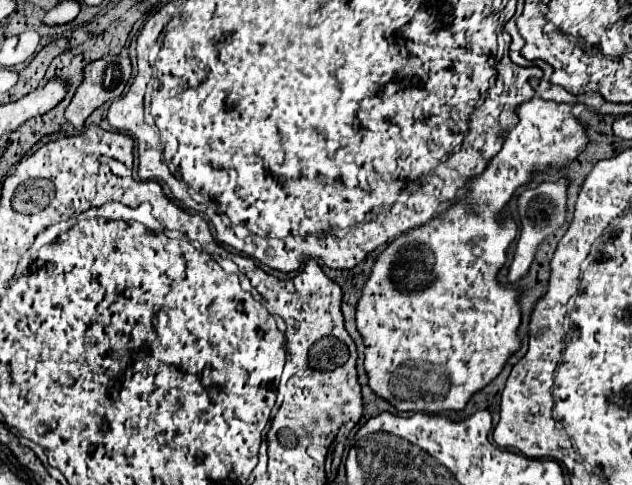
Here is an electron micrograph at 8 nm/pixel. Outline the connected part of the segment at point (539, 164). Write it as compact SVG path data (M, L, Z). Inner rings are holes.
M532 98L532 100L524 102L524 104L520 104L520 108L518 108L518 118L520 118L520 120L518 120L516 128L510 130L510 132L504 136L504 146L502 146L502 150L490 160L490 164L486 166L486 170L484 170L480 176L472 178L470 190L468 190L466 198L454 202L448 210L438 212L438 214L436 214L430 222L426 222L424 226L414 228L414 230L408 230L408 232L404 232L402 236L398 236L394 242L390 242L390 246L378 256L378 260L376 260L376 264L374 264L374 268L372 268L372 274L370 274L366 286L364 286L362 298L360 298L358 308L356 308L356 324L358 324L358 330L360 330L360 334L362 334L362 338L364 338L364 344L366 344L366 360L364 360L364 366L366 366L366 372L368 372L368 376L370 376L368 384L370 384L370 388L372 388L378 396L382 396L384 400L388 400L390 404L394 404L398 410L428 412L428 414L438 414L438 412L442 412L442 410L462 410L462 408L466 406L466 402L470 400L470 396L472 396L474 392L482 390L486 384L490 384L490 380L496 378L496 376L500 374L500 370L502 370L502 366L506 364L508 356L514 354L514 352L520 348L520 340L518 340L518 336L516 336L516 328L518 328L518 324L520 324L520 308L518 308L518 304L516 304L518 292L514 292L514 290L510 290L510 288L502 288L502 286L498 286L498 282L496 282L496 272L498 272L498 270L504 266L504 262L506 262L506 248L510 246L512 238L516 236L516 224L514 224L514 220L510 220L510 218L500 220L500 216L506 214L506 202L512 198L514 190L530 180L532 170L546 170L548 166L554 166L554 168L564 166L568 160L574 160L574 158L586 148L588 138L586 138L584 128L582 128L582 126L578 124L578 120L574 118L572 106L570 106L570 104L558 104L558 102L552 102L552 100ZM410 244L418 244L418 246L430 250L430 254L434 256L434 276L432 276L430 284L426 284L426 288L422 288L422 292L402 292L402 288L394 288L394 280L390 280L390 268L394 268L394 256L398 256L398 252L400 252L402 248L408 248Z

